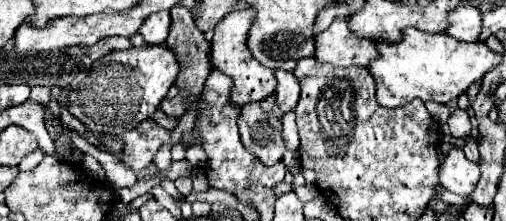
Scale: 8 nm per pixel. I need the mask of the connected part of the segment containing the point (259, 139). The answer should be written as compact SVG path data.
M270 95L260 103L252 103L240 111L240 123L248 123L248 137L244 147L256 155L264 165L274 165L284 155L282 141L282 111L276 105L276 97Z

